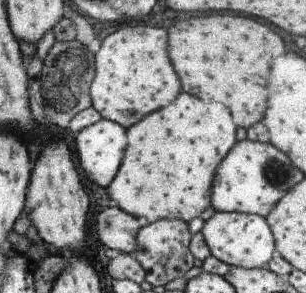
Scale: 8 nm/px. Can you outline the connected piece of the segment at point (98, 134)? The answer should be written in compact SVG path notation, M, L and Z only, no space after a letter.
M106 119L85 127L75 137L81 169L103 189L119 174L127 144L126 128Z

